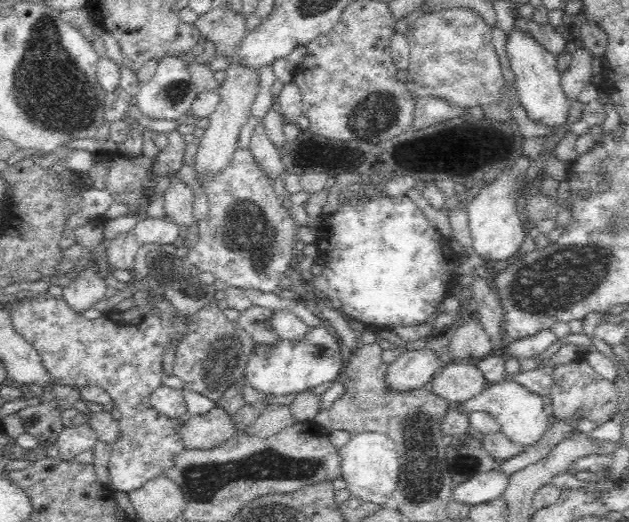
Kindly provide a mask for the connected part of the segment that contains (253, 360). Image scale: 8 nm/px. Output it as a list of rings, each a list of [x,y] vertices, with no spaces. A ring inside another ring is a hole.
[[[318,327],[300,342],[283,341],[280,338],[280,342],[273,347],[254,346],[240,379],[255,390],[271,396],[299,394],[325,382],[335,383],[341,379],[343,372],[342,348],[338,340],[332,331]]]

